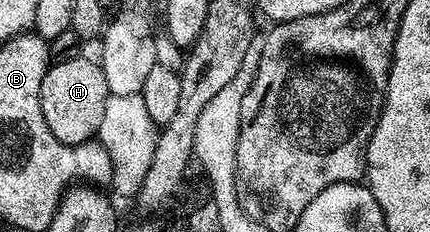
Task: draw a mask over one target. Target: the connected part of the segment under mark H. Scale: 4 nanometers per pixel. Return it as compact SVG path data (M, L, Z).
M86 57L73 61L51 63L45 73L45 81L41 81L41 113L45 113L45 125L66 147L78 148L79 143L87 143L96 138L101 129L101 117L105 114L105 101L111 96L109 85L105 81L105 73L98 62L95 63Z

